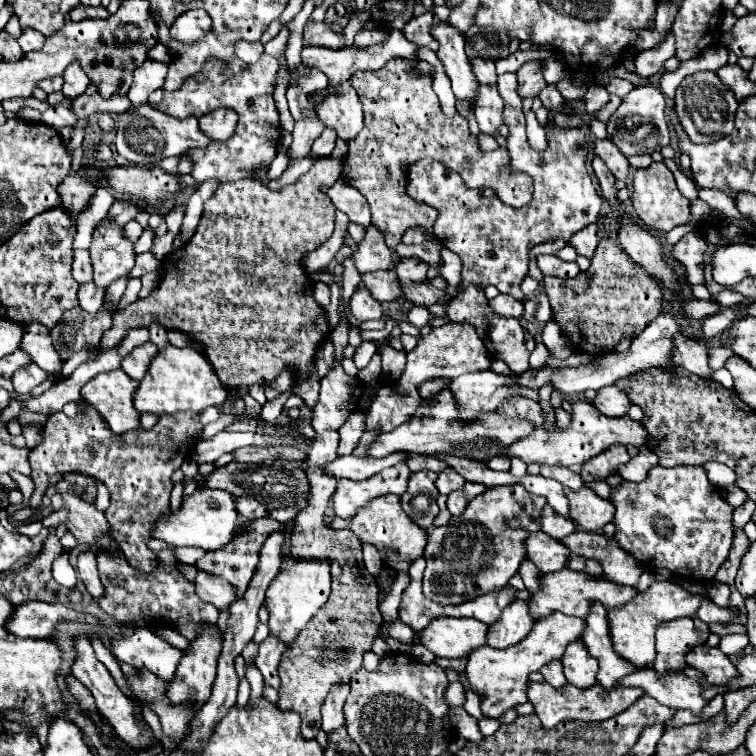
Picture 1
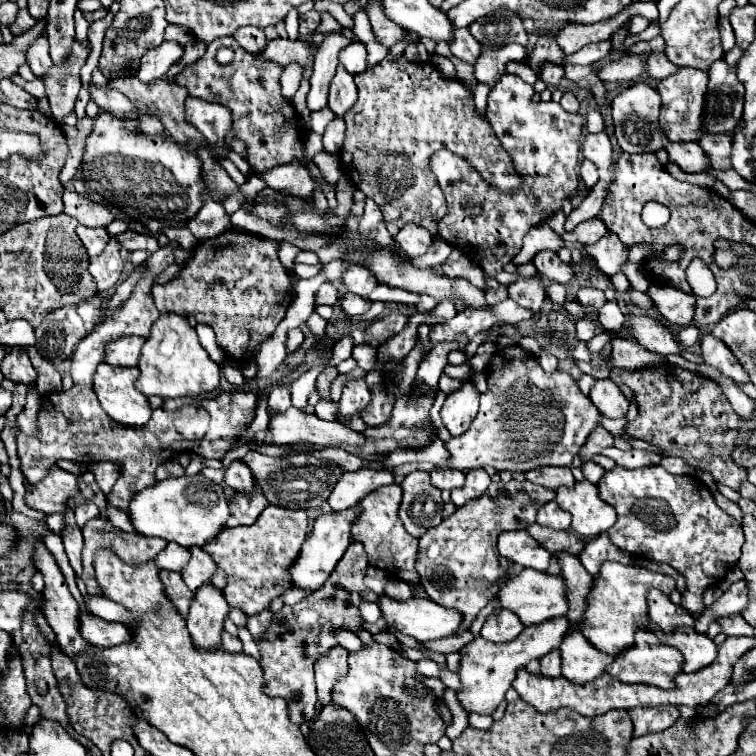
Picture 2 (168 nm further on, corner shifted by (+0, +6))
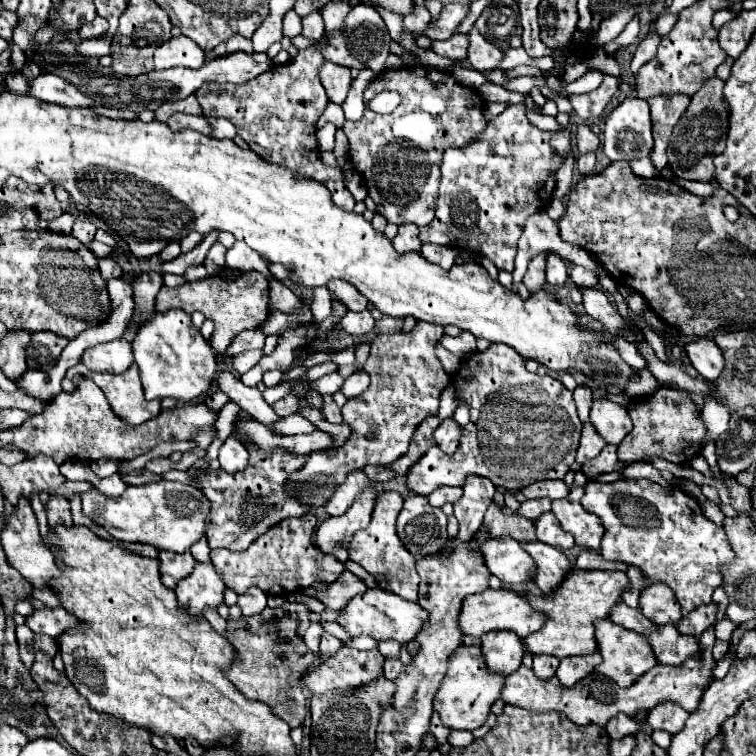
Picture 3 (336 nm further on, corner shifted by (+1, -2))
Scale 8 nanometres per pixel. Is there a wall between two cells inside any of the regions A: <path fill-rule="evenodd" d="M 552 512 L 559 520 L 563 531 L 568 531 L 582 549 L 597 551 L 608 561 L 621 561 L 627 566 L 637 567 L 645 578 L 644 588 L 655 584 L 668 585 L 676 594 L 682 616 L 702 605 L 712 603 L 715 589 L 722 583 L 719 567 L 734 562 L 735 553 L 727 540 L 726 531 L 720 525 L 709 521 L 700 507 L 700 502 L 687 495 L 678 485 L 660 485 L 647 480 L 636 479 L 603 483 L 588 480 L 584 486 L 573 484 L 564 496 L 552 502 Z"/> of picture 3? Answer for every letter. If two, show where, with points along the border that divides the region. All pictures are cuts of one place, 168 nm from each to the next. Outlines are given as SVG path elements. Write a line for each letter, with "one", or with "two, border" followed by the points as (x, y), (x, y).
A: two, border (584, 485), (580, 503), (600, 520), (604, 528), (600, 542), (600, 552)

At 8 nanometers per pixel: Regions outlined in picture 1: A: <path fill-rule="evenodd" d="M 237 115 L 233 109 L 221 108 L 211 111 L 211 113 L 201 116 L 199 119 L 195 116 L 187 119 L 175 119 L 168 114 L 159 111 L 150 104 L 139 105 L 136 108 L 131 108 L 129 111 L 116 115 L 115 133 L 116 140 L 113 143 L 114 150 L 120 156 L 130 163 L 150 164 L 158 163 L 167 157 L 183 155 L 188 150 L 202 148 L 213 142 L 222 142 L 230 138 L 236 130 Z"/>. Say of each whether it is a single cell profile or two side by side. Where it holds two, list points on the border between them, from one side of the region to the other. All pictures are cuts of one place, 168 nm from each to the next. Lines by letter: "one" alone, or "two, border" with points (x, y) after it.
A: two, border (198, 119), (199, 130), (212, 142)

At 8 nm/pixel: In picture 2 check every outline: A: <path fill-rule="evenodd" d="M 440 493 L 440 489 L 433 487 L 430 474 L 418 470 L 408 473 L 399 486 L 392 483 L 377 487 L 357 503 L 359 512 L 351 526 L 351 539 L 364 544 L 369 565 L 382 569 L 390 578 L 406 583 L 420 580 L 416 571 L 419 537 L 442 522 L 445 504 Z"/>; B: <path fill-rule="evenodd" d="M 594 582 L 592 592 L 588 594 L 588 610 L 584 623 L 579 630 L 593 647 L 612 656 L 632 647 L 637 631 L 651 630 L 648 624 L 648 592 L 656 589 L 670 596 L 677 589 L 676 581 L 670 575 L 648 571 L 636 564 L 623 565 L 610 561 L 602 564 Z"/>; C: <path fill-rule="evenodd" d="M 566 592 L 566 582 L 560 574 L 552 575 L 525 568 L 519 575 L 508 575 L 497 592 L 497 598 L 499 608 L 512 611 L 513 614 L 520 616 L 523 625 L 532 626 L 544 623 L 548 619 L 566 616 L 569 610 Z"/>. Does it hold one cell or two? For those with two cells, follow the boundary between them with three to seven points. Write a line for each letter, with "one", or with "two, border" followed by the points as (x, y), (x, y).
A: two, border (399, 485), (402, 497), (398, 508), (398, 516), (404, 528), (418, 538)
B: one
C: one

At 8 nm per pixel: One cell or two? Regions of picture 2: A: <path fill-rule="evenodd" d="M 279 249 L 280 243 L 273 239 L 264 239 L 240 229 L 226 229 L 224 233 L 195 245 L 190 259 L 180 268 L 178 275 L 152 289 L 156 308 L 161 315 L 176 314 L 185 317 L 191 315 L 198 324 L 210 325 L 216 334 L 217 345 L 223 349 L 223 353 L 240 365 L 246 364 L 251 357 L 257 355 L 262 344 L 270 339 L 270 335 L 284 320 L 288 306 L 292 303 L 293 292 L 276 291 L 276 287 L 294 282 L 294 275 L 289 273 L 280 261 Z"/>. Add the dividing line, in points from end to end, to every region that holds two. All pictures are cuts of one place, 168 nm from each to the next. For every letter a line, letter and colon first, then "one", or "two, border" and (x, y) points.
A: one

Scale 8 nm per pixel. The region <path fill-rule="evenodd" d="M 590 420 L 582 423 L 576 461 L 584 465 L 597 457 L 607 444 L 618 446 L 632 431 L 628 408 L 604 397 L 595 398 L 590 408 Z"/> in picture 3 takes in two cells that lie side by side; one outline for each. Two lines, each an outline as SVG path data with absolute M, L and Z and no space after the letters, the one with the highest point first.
M604 397L595 398L590 408L590 422L605 443L618 446L632 431L628 408Z
M590 420L583 422L579 447L576 449L577 463L583 466L589 460L597 457L605 445L607 443L597 434Z

